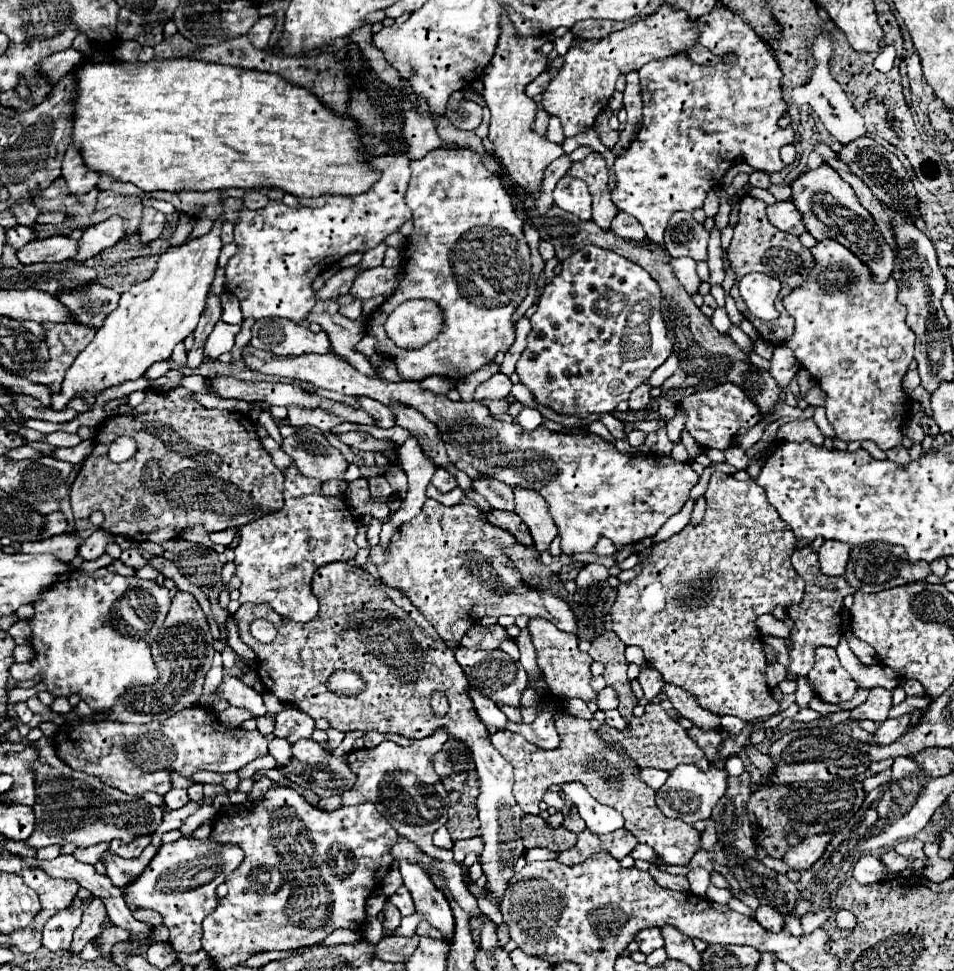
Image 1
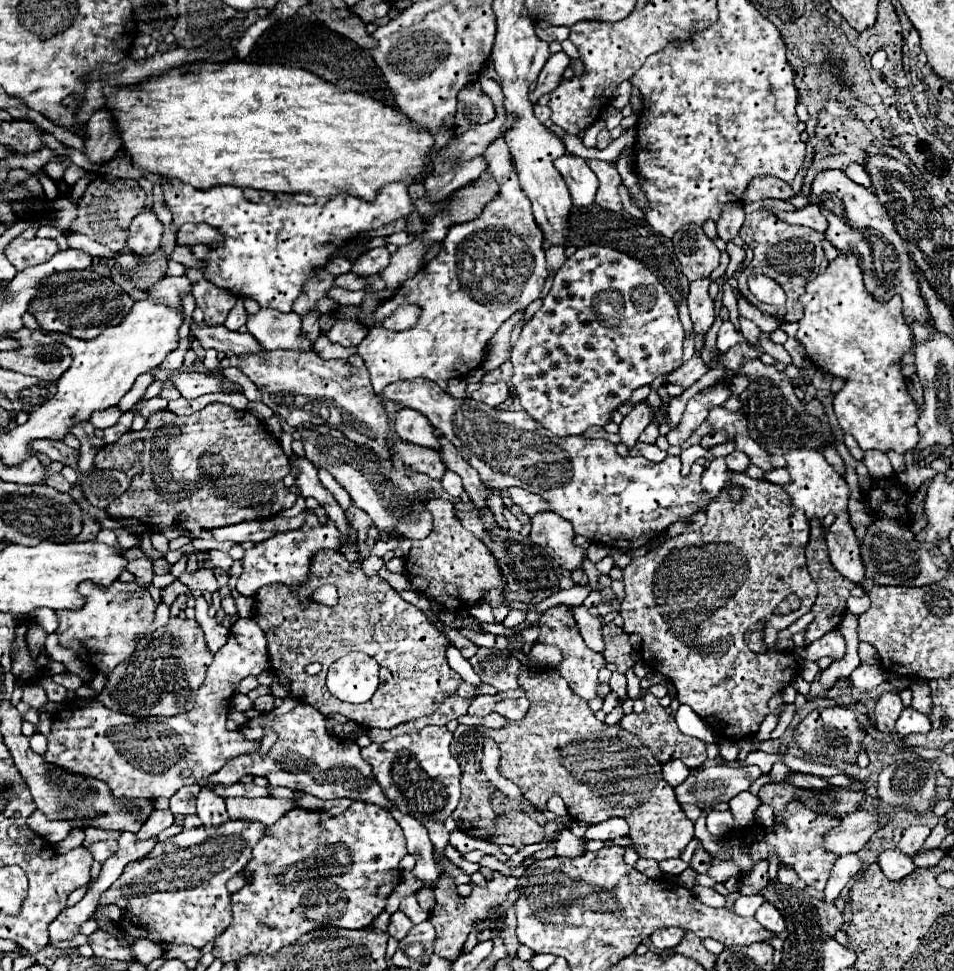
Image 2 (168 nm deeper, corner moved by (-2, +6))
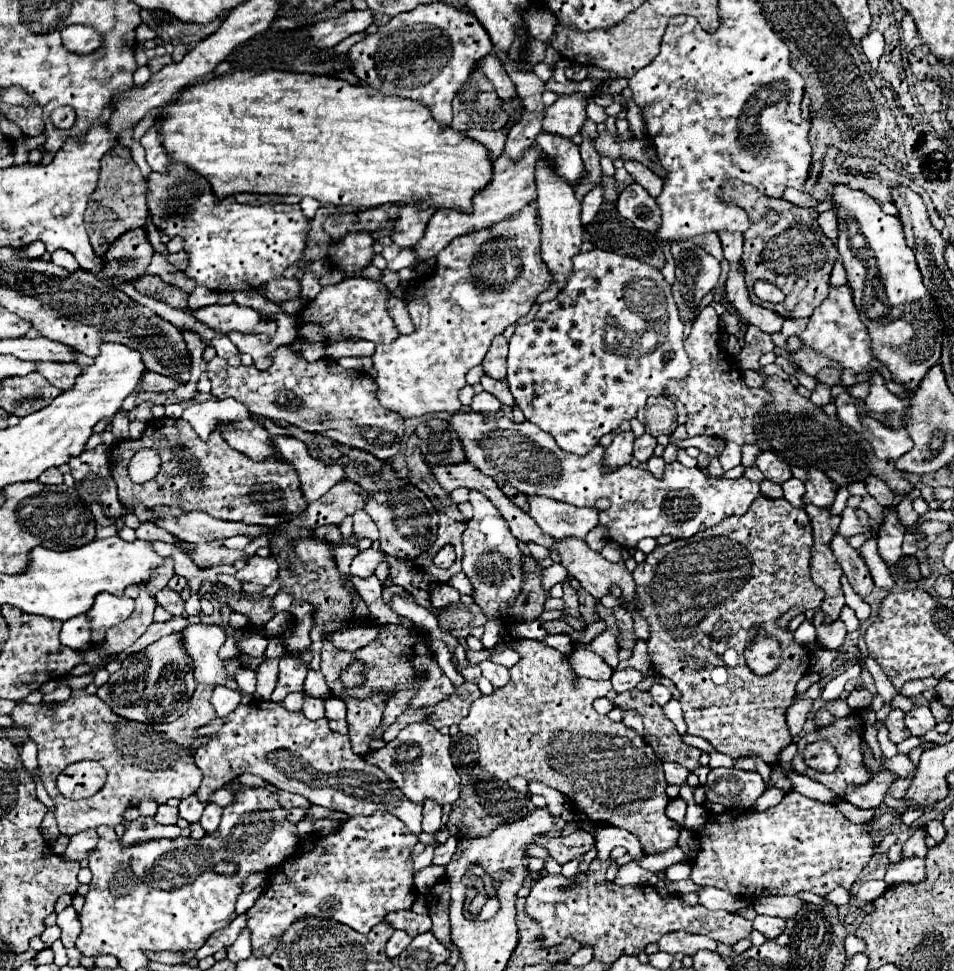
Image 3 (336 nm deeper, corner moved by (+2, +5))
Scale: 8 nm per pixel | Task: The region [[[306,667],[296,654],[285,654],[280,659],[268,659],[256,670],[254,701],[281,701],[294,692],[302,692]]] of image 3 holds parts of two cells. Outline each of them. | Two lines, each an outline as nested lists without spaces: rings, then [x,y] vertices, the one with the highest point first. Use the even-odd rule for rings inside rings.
[[[285,654],[278,659],[277,685],[273,689],[270,701],[281,701],[294,692],[302,692],[306,677],[306,667],[296,654]]]
[[[268,659],[260,664],[256,670],[256,688],[253,694],[254,701],[270,701],[278,679],[278,659]]]

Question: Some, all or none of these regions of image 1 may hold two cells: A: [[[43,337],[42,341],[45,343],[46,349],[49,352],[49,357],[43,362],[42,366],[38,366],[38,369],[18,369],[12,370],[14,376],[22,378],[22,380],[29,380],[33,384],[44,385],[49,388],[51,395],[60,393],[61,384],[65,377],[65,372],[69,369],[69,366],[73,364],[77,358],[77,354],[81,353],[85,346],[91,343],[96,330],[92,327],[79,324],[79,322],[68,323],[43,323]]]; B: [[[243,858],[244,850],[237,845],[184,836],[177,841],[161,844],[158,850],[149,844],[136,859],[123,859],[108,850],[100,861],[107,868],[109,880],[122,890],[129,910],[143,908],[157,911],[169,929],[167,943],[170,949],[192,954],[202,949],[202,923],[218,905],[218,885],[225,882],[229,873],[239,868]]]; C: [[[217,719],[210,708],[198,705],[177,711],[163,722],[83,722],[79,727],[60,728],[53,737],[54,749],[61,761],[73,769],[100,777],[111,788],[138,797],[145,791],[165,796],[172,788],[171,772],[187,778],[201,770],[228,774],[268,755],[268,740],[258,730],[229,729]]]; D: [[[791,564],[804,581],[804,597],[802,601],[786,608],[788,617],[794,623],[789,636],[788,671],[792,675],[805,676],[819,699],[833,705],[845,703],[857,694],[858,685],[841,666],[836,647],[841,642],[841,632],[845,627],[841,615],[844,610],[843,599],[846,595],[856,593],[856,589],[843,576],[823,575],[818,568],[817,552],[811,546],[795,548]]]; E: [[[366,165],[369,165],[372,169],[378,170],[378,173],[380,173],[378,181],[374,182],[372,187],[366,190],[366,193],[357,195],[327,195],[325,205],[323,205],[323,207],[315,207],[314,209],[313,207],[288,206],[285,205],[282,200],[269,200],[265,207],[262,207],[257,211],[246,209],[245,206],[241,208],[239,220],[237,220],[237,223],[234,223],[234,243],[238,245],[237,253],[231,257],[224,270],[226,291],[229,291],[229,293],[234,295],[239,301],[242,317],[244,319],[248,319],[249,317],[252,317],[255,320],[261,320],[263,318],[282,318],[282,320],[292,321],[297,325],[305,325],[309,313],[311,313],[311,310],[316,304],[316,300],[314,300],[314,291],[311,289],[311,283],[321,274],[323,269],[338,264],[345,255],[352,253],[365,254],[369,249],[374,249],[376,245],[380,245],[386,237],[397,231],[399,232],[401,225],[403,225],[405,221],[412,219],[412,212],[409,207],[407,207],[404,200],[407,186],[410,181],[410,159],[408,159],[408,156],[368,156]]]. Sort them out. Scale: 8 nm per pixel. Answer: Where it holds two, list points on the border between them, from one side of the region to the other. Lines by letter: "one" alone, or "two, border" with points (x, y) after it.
A: one
B: two, border (158, 850), (144, 870), (122, 890)
C: one
D: two, border (835, 650), (832, 647), (819, 646), (814, 651), (815, 655), (812, 666), (805, 676)
E: one

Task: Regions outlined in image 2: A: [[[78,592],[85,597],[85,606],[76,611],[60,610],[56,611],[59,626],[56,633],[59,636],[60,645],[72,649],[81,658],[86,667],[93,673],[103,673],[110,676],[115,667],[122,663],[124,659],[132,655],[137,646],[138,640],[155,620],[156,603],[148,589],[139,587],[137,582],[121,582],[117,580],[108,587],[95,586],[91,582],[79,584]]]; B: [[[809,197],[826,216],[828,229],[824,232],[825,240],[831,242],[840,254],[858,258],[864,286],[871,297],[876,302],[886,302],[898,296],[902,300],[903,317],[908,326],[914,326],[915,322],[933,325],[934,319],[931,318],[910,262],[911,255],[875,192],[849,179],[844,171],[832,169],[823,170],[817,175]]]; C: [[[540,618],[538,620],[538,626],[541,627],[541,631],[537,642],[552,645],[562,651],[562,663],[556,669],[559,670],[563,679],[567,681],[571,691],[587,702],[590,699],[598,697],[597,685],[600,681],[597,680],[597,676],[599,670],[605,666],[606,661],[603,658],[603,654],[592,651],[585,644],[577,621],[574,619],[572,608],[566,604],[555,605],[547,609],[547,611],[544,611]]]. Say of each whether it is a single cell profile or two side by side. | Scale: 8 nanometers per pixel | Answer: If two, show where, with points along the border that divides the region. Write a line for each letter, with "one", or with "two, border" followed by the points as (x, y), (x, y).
A: one
B: one
C: one

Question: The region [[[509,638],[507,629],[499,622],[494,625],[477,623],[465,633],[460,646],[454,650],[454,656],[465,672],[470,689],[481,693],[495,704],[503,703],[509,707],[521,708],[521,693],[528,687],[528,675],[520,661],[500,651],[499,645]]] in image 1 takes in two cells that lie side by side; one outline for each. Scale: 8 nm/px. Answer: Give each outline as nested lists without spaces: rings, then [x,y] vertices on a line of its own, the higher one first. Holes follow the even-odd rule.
[[[501,624],[473,625],[463,636],[460,646],[466,649],[496,650],[505,639],[509,639],[507,629]]]
[[[462,646],[454,650],[454,656],[465,672],[470,689],[481,693],[495,704],[503,703],[503,705],[509,705],[509,707],[522,707],[521,693],[528,687],[528,675],[520,661],[513,659],[511,655],[500,651],[500,649],[466,649]]]

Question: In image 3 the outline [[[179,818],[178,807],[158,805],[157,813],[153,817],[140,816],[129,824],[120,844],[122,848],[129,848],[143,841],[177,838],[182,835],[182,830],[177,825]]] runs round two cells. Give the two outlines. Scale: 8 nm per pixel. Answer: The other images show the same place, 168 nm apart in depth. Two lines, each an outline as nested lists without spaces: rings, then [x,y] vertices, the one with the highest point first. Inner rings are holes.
[[[167,804],[158,805],[157,813],[153,815],[153,821],[164,825],[177,825],[179,818],[178,807],[173,808]]]
[[[140,816],[129,824],[120,839],[120,844],[122,848],[129,848],[143,841],[174,839],[181,835],[182,830],[178,825],[157,824],[153,817]]]

